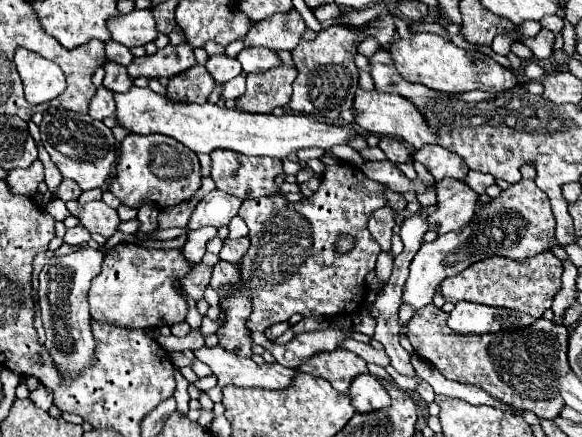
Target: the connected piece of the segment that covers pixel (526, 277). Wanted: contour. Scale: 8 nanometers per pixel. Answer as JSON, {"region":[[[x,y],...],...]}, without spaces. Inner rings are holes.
{"region":[[[541,252],[525,258],[523,262],[513,262],[503,256],[489,256],[477,264],[471,264],[467,270],[457,276],[449,276],[441,282],[441,294],[445,302],[477,302],[485,306],[513,308],[521,310],[533,318],[541,318],[547,308],[553,304],[553,296],[561,288],[561,260],[553,252]]]}

